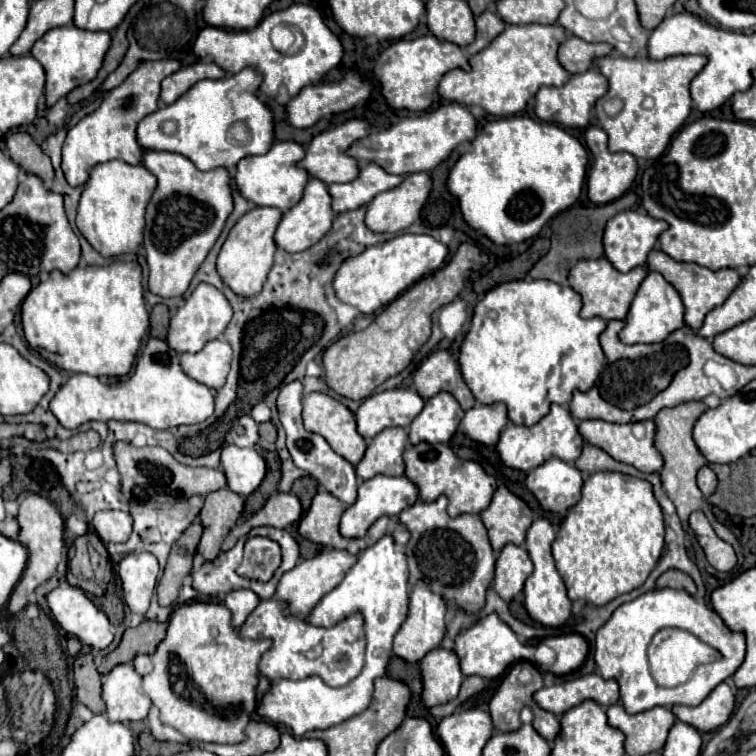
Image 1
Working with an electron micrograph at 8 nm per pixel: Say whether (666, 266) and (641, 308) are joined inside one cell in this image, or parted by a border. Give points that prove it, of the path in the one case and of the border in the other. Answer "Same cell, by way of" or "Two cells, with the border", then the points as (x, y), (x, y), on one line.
Two cells, with the border (649, 271), (660, 273), (680, 294), (684, 304), (683, 318), (685, 326)

